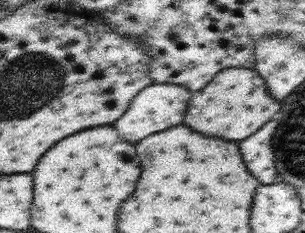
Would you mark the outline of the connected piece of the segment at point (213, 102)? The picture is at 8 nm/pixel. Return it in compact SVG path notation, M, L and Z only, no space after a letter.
M227 68L221 70L203 90L191 94L185 124L201 134L225 140L245 140L247 136L257 132L265 122L269 122L279 110L281 104L269 96L265 82L255 70Z

